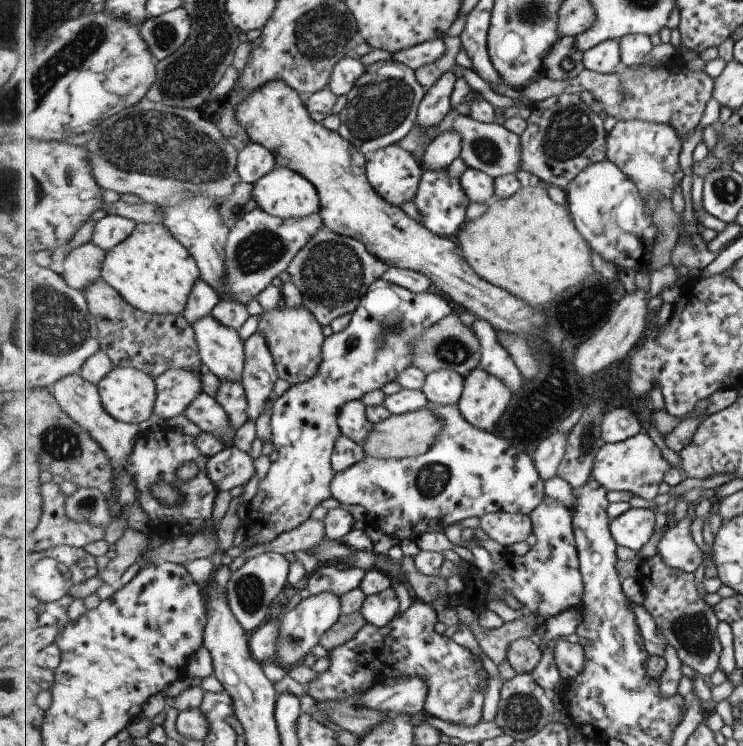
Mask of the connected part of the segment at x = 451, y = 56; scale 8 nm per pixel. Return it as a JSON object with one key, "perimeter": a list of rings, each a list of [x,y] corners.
{"perimeter":[[[446,36],[443,38],[446,44],[445,54],[425,66],[419,67],[416,72],[417,80],[427,89],[430,89],[448,70],[457,64],[457,54],[461,50],[461,38],[458,36]]]}

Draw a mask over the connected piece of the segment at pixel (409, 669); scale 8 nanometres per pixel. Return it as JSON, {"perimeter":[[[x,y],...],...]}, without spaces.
{"perimeter":[[[416,598],[404,613],[399,613],[387,626],[376,627],[367,623],[353,640],[328,652],[328,656],[325,658],[330,662],[329,668],[305,685],[305,692],[317,703],[342,701],[367,692],[383,680],[398,679],[400,675],[409,675],[410,677],[419,677],[428,686],[424,708],[427,714],[451,723],[464,724],[469,727],[475,726],[483,716],[486,680],[489,678],[489,674],[471,651],[459,646],[451,637],[439,634],[435,630],[433,626],[437,620],[439,620],[437,610],[431,603]]]}

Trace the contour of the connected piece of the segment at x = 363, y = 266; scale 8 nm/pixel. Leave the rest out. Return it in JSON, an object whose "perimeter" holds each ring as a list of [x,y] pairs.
{"perimeter":[[[323,226],[293,259],[287,272],[302,294],[303,306],[317,317],[322,326],[327,326],[339,316],[352,315],[362,303],[370,286],[381,279],[390,268],[363,241],[340,235]]]}

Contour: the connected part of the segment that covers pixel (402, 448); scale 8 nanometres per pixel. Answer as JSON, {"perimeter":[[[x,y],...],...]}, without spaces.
{"perimeter":[[[429,405],[425,408],[391,415],[387,420],[374,424],[373,432],[363,444],[368,459],[373,461],[386,459],[404,459],[424,455],[446,428],[446,420],[440,417]]]}

